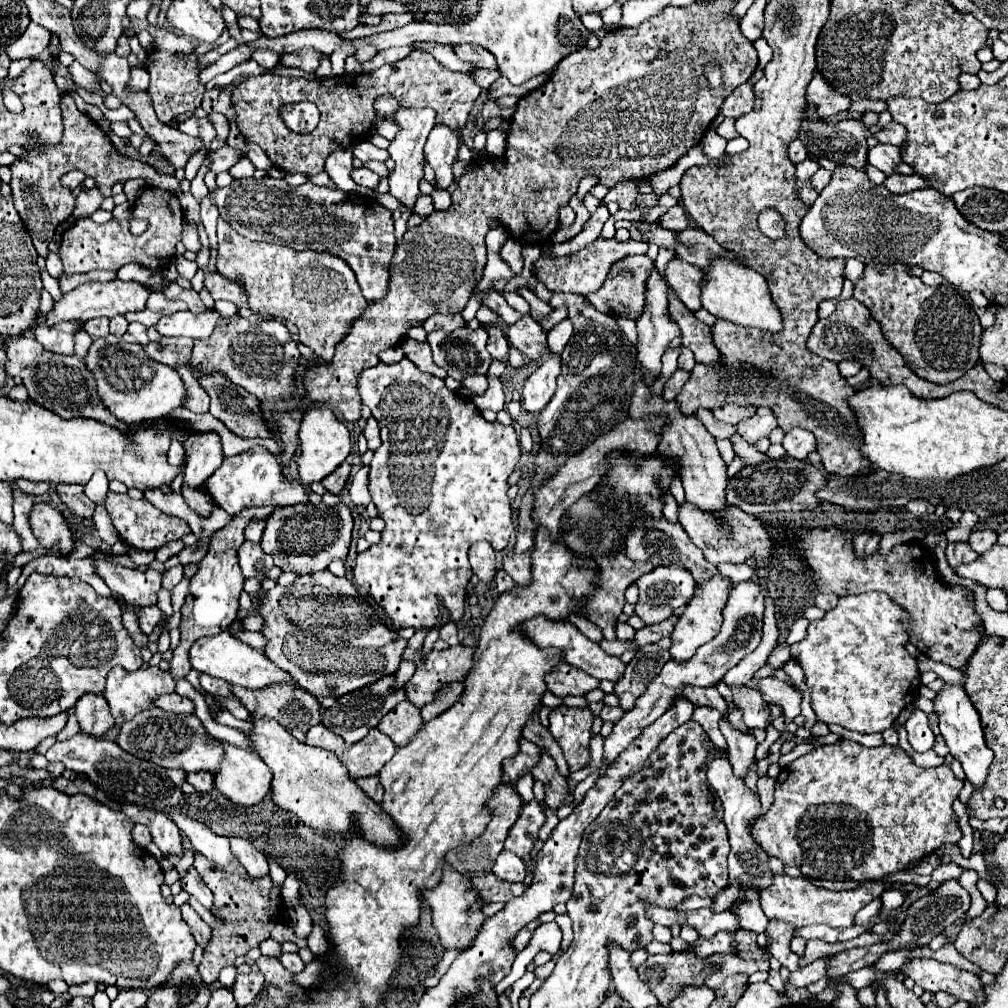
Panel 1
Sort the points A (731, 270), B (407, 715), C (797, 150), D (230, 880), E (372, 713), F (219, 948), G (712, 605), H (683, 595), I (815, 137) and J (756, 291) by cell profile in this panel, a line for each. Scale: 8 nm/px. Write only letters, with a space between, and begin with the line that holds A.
A J
B
C
D F
E
G
H
I

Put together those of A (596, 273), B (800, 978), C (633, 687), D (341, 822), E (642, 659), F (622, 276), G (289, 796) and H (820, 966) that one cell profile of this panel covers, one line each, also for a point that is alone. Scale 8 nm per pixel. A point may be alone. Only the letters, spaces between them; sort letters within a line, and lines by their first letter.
A
B H
C E
D G
F

